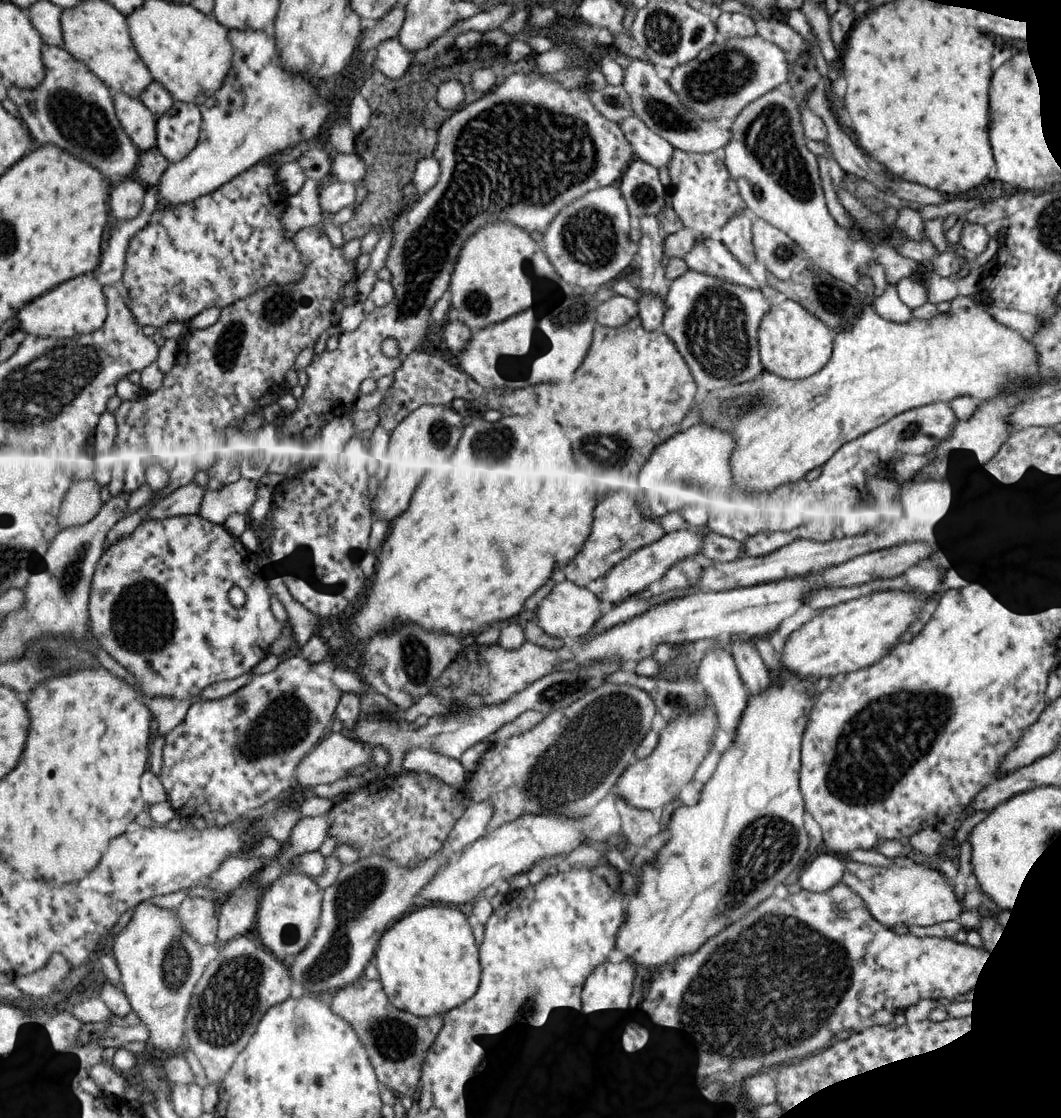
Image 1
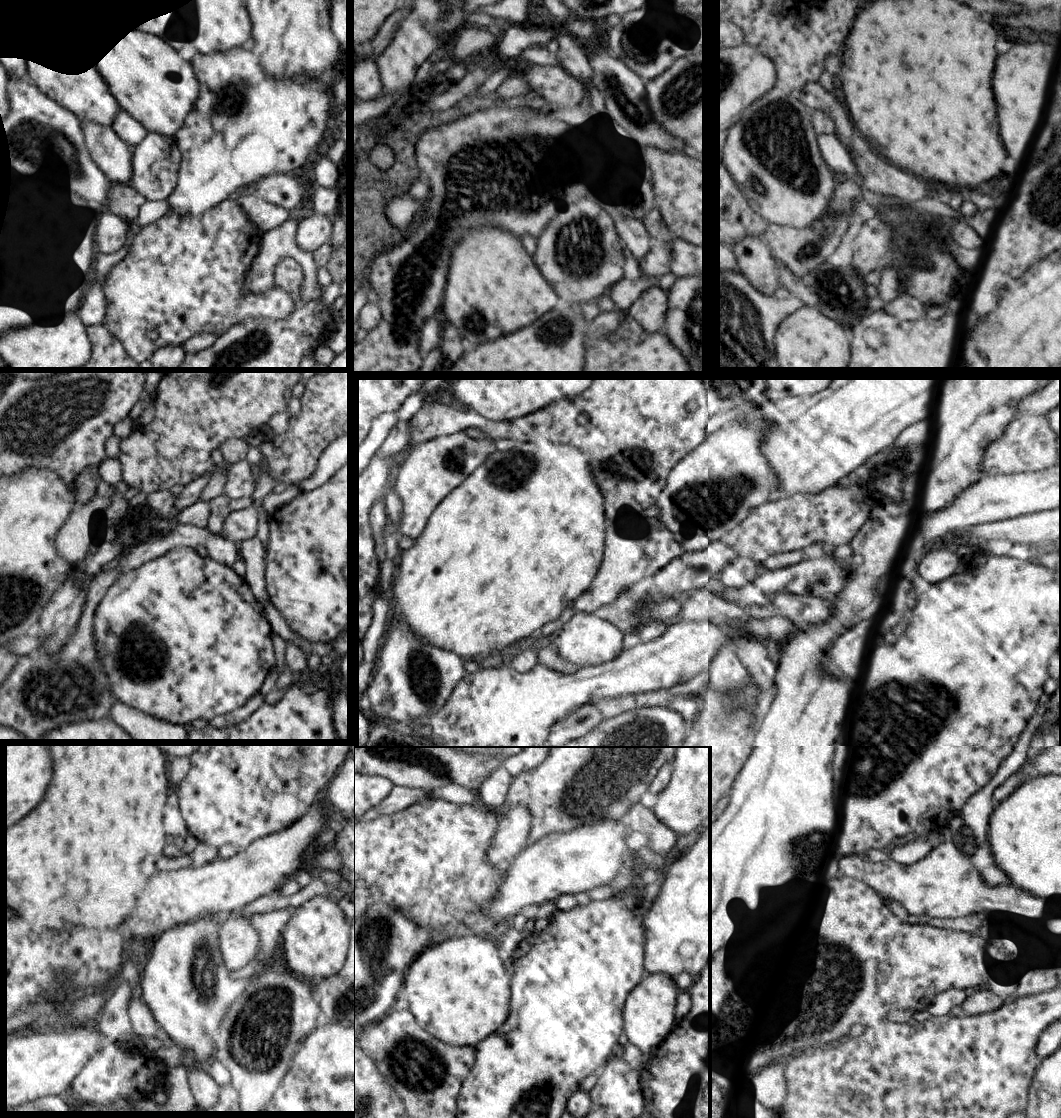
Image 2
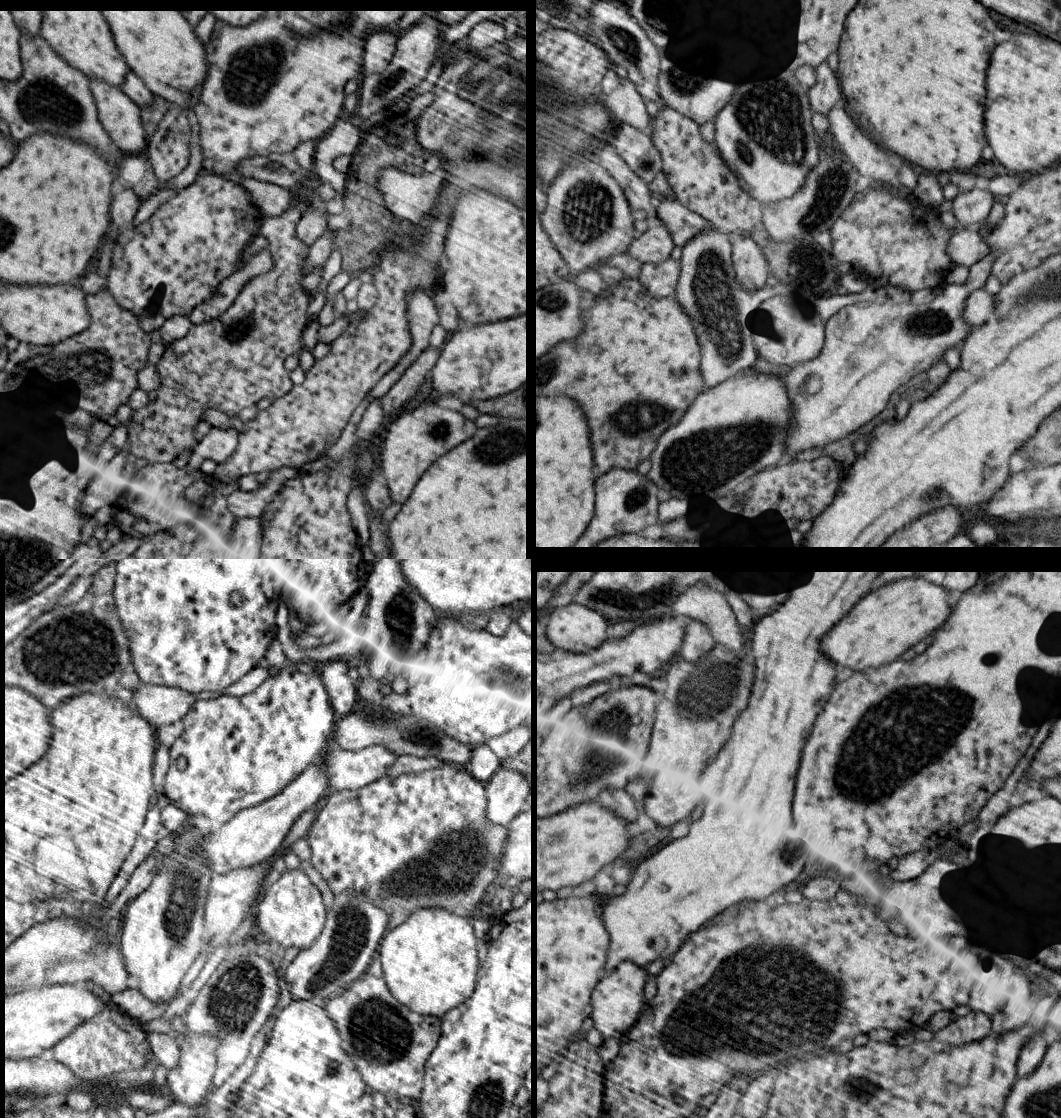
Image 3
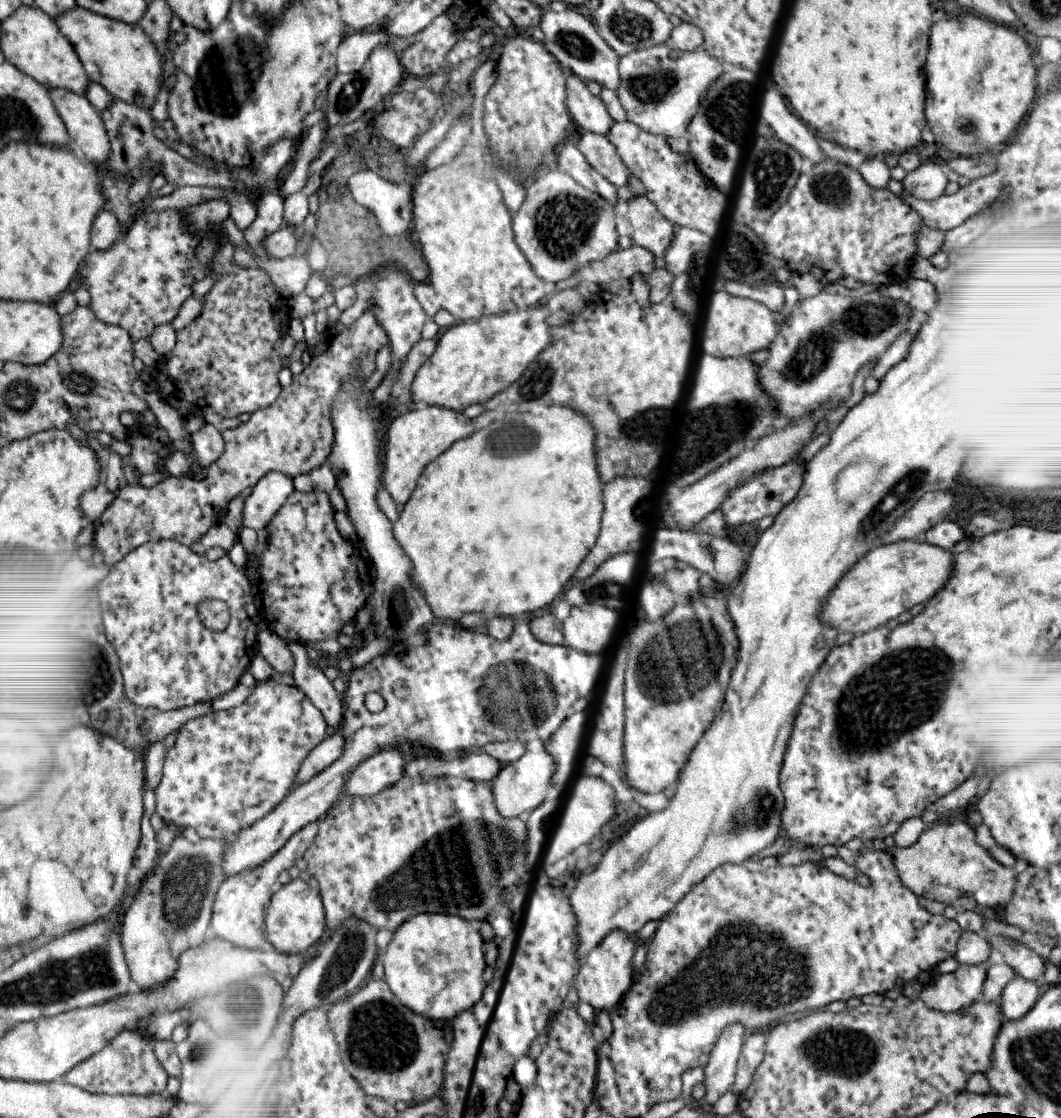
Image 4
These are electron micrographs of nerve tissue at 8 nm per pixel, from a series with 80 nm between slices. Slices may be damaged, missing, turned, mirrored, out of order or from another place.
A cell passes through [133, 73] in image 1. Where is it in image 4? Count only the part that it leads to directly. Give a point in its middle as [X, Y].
[31, 39]

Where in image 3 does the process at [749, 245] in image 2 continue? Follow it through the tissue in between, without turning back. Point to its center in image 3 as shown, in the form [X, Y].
[750, 268]

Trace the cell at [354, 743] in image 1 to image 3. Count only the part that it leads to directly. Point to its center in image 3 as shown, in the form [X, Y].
[347, 770]

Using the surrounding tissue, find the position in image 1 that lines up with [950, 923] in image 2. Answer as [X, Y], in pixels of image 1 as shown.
[937, 930]

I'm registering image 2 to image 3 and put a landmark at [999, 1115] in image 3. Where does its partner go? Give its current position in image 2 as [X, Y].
[1019, 1090]

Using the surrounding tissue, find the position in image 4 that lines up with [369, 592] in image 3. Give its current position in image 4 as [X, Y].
[367, 607]

